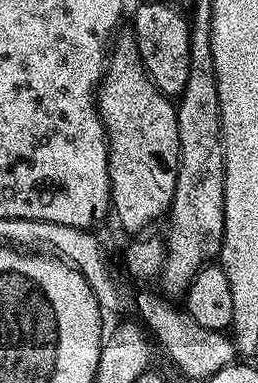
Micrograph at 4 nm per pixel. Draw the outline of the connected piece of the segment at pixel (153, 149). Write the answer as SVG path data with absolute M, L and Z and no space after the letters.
M118 35L97 92L97 107L109 138L109 194L117 220L129 232L141 234L173 207L177 172L181 168L181 138L177 105L153 84L132 35Z

